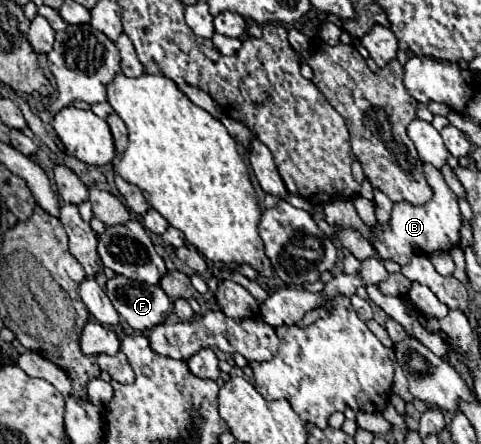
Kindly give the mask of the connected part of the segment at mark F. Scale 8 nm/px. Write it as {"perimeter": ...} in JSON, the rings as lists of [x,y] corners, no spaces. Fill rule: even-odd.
{"perimeter":[[[114,276],[106,282],[106,296],[118,314],[134,330],[150,330],[162,324],[172,312],[172,300],[160,286],[150,286],[126,276]]]}

